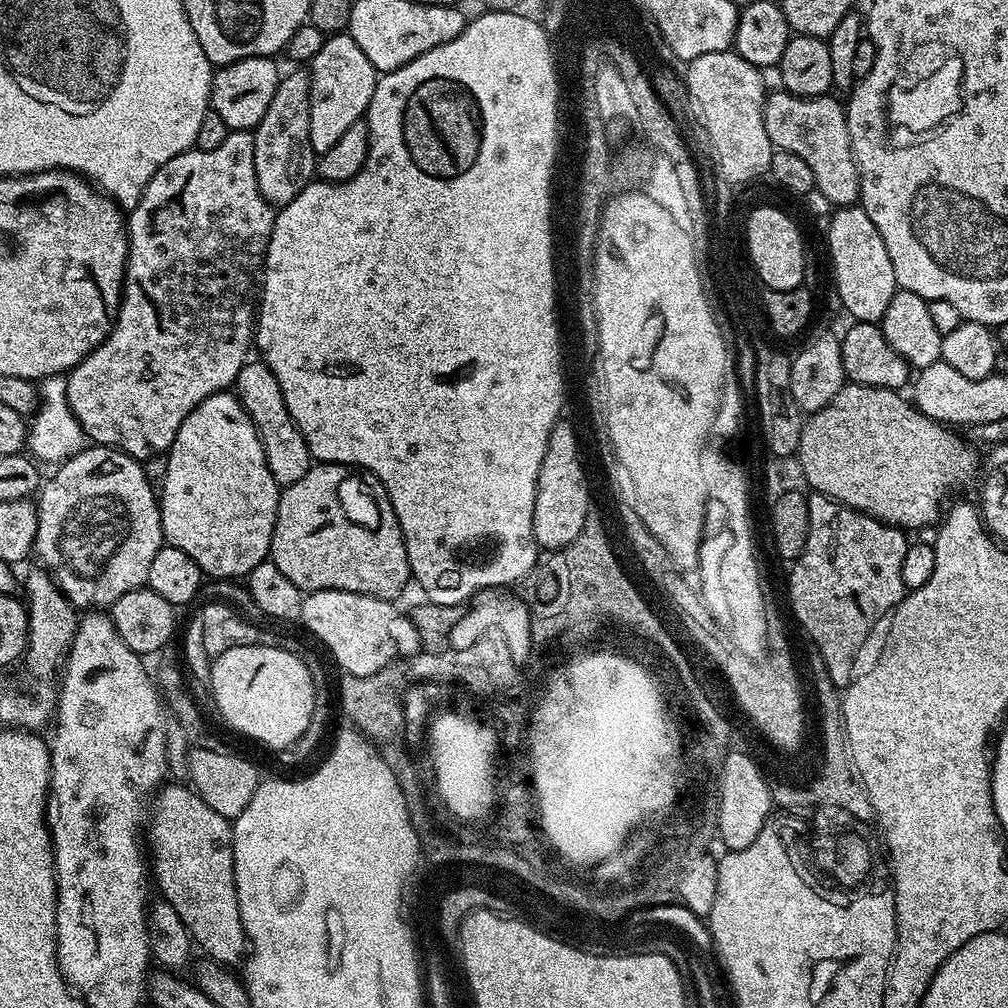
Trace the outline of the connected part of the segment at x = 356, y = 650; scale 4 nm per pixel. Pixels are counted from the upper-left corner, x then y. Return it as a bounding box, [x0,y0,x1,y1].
[300,592,405,675]

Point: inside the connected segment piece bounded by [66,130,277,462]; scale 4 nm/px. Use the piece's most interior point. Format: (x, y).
(197, 238)

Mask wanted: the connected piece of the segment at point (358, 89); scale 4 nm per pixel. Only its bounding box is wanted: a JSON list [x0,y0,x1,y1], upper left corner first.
[310,34,378,154]

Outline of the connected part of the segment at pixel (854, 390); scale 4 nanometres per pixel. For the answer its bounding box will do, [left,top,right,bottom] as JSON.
[798,383,982,530]

